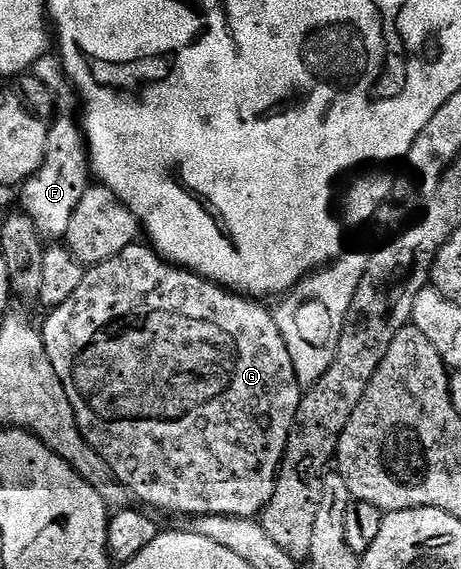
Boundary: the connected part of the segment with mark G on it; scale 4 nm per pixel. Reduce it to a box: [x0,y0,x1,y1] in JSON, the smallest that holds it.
[40,243,303,519]

